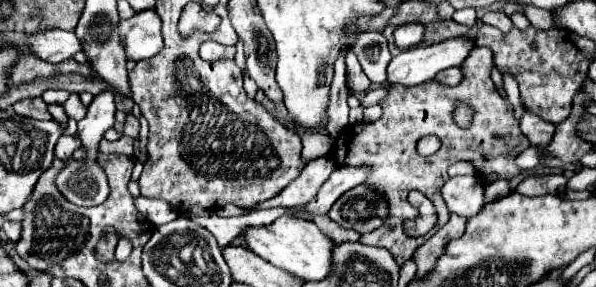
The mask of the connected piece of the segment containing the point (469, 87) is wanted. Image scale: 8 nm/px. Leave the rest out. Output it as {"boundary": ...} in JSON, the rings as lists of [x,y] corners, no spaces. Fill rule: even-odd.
{"boundary":[[[475,47],[469,59],[465,59],[465,79],[457,87],[449,87],[439,81],[425,81],[415,87],[389,85],[389,95],[379,103],[383,115],[373,123],[355,123],[355,129],[347,129],[335,141],[335,163],[349,167],[371,167],[371,173],[363,183],[377,191],[387,201],[389,209],[387,227],[383,227],[383,231],[373,231],[371,235],[361,235],[359,243],[371,247],[385,247],[399,267],[413,257],[413,251],[425,241],[425,237],[431,237],[449,220],[449,211],[441,199],[439,189],[441,183],[449,179],[447,171],[451,163],[473,163],[475,175],[485,183],[491,183],[495,179],[513,179],[521,173],[521,169],[515,165],[515,157],[523,153],[531,143],[527,143],[529,139],[519,129],[519,121],[513,115],[513,105],[495,91],[495,85],[489,77],[491,67],[493,57],[489,55],[489,49]],[[459,103],[465,103],[473,109],[473,121],[467,129],[459,127],[453,121],[453,113]],[[423,135],[439,137],[441,149],[435,155],[423,157],[417,153],[415,147]],[[413,189],[421,191],[427,199],[431,199],[439,215],[437,227],[429,235],[419,239],[407,237],[403,231],[403,221],[419,217],[417,209],[411,207],[407,201],[407,193]]]}

